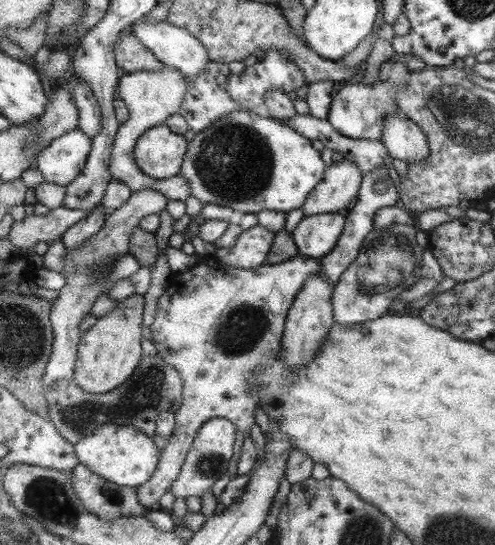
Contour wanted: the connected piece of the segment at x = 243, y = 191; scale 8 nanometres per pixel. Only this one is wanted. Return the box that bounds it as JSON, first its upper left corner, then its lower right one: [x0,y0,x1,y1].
[181,110,328,215]

